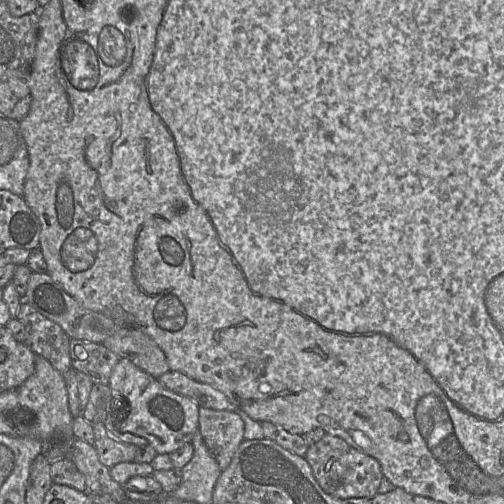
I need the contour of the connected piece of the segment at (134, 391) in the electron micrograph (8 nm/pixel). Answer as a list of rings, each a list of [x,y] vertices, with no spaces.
[[[120,358],[109,384],[112,391],[111,409],[115,428],[145,438],[158,454],[171,454],[192,442],[199,429],[199,406],[190,398],[165,388],[156,378],[141,370],[129,359]]]

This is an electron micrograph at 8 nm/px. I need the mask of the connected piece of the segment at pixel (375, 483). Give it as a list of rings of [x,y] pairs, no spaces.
[[[327,433],[308,447],[304,457],[320,487],[326,493],[340,499],[372,498],[378,493],[384,477],[376,459],[354,449],[342,438]]]

